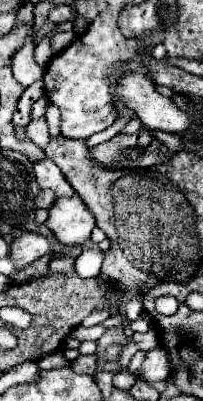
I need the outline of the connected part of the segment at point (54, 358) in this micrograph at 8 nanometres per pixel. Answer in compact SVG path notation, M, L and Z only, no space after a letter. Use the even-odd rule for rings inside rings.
M51 352L51 354L47 354L47 356L43 356L39 362L37 362L37 366L41 368L41 370L49 370L49 368L61 368L61 366L67 366L69 364L69 360L61 354L61 352Z

